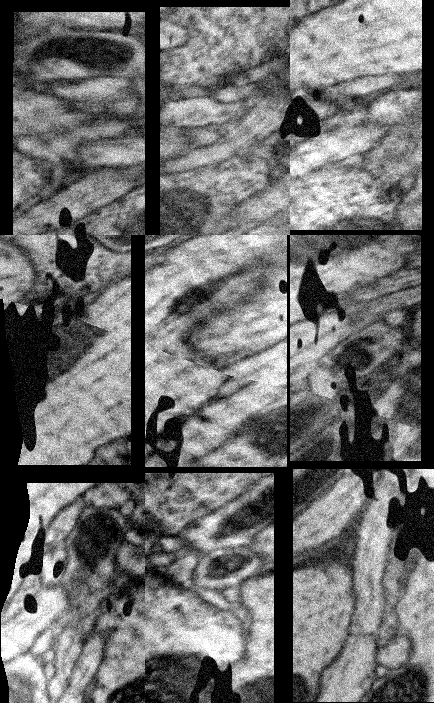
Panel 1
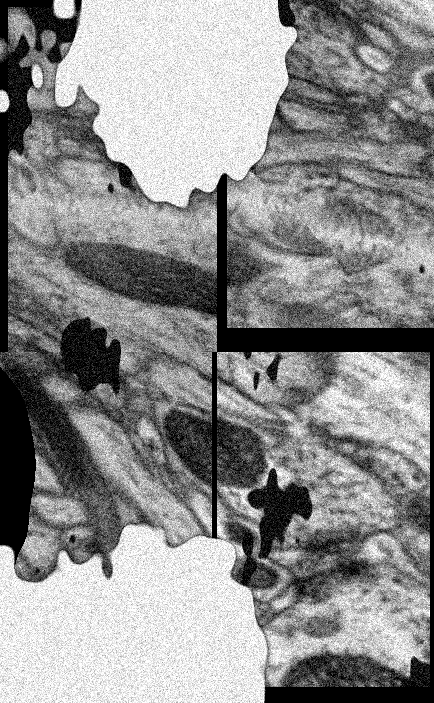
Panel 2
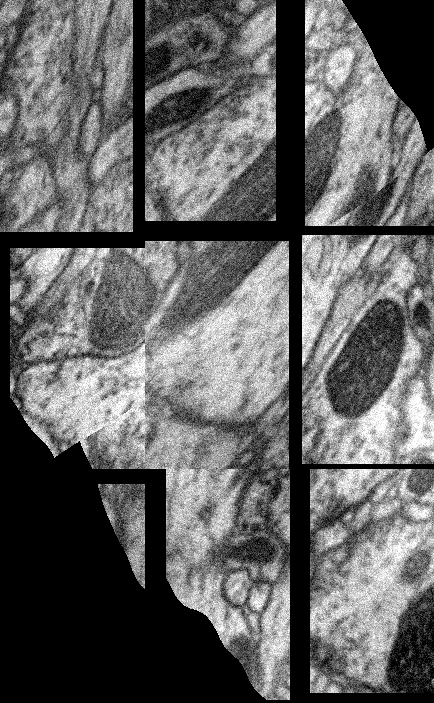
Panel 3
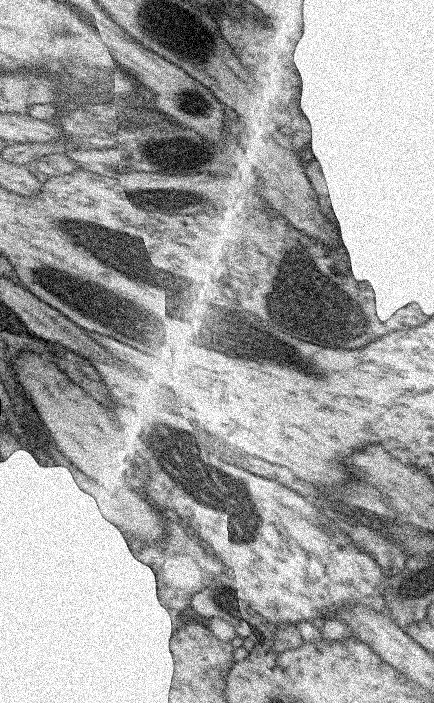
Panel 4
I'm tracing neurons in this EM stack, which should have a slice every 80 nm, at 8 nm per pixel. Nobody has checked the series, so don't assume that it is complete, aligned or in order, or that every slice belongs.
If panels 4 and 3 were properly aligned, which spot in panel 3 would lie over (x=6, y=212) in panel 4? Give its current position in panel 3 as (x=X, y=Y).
(x=363, y=83)

